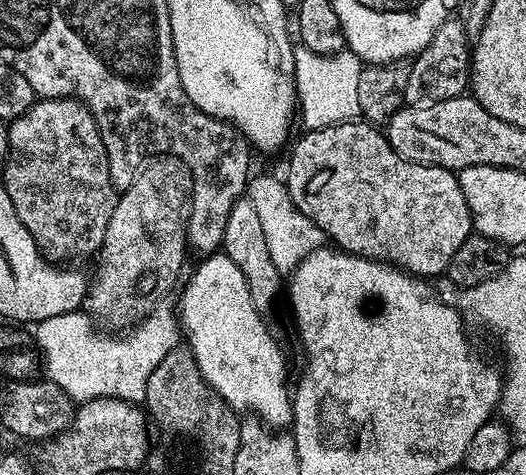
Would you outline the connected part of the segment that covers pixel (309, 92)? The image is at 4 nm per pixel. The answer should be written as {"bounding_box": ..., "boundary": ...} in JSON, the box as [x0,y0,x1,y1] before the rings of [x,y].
{"bounding_box":[294,46,364,132],"boundary":[[[301,46],[294,48],[294,90],[298,93],[302,128],[315,132],[328,126],[348,124],[362,116],[358,89],[364,64],[356,53],[343,50],[325,56]]]}

